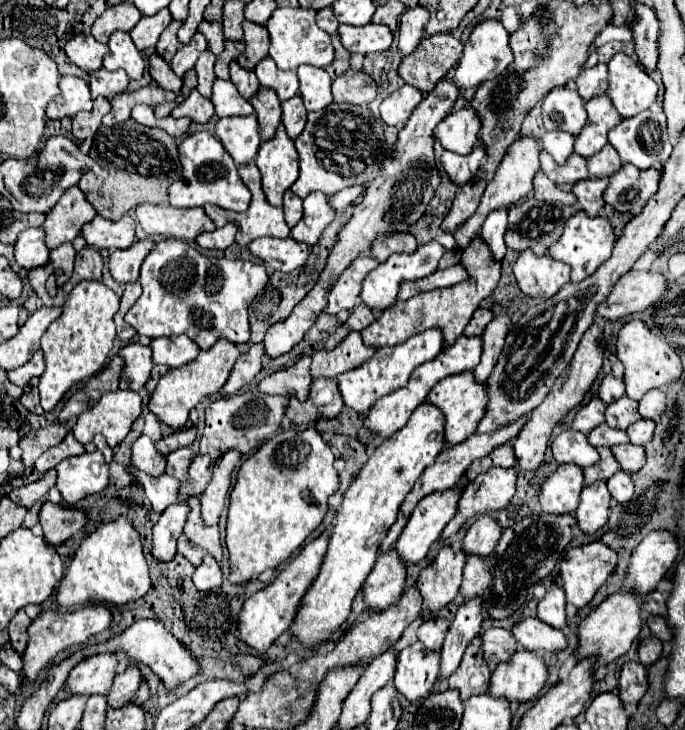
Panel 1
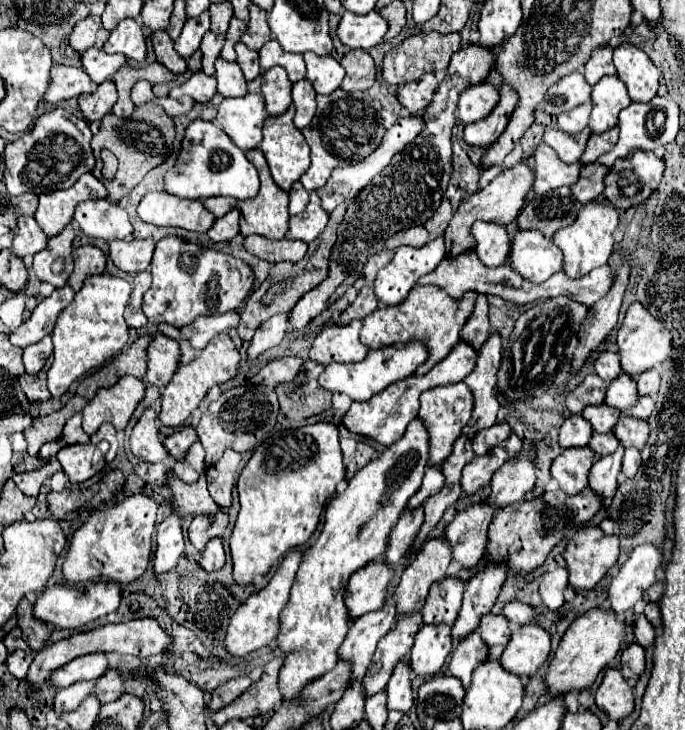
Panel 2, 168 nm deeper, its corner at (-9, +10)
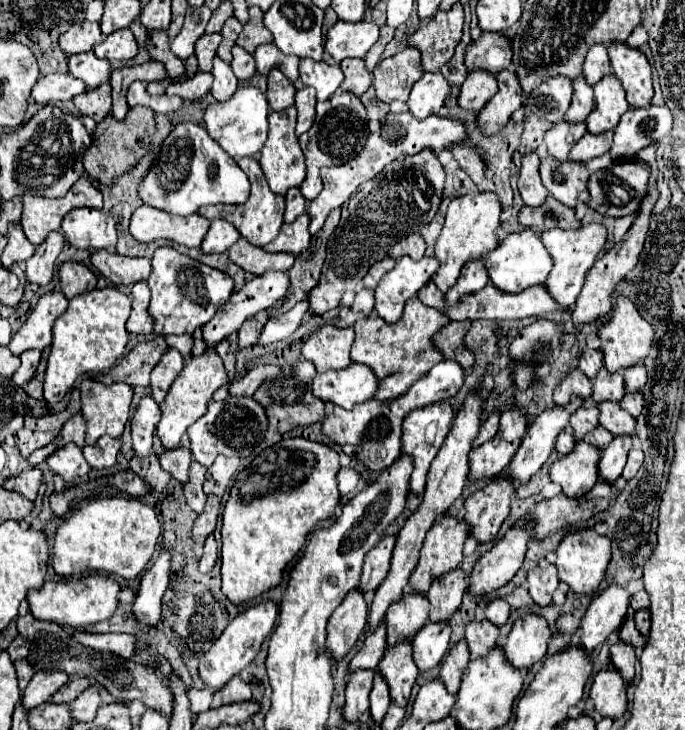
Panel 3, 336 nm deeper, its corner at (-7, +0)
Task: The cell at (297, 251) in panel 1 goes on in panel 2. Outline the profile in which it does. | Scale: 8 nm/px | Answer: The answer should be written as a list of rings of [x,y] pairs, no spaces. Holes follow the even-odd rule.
[[[245,236],[243,246],[249,254],[267,260],[267,262],[297,262],[305,256],[307,244],[299,240],[263,240],[263,236]]]

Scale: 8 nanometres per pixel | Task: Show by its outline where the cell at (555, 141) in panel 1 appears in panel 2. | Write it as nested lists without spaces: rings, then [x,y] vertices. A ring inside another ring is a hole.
[[[585,102],[571,112],[563,112],[557,116],[557,126],[565,132],[581,132],[589,124],[589,114],[591,114],[591,102]]]

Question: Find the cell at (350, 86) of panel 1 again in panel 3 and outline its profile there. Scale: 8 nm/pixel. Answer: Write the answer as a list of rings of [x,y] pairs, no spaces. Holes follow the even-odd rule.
[[[345,58],[341,62],[341,70],[345,74],[341,90],[347,90],[355,96],[361,96],[373,84],[373,74],[365,68],[365,62],[359,58]]]

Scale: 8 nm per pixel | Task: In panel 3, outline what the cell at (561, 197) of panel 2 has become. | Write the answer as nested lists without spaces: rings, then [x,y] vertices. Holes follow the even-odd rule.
[[[549,196],[541,206],[529,208],[523,206],[519,214],[519,222],[523,228],[533,228],[535,234],[543,234],[549,228],[563,228],[563,230],[575,230],[581,228],[581,222],[575,218],[575,212],[557,202],[553,196]]]

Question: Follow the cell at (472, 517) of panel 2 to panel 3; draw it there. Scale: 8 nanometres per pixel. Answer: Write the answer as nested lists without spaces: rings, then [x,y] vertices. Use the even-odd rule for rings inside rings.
[[[495,478],[489,486],[477,490],[465,500],[465,522],[477,544],[491,542],[503,520],[509,516],[511,494],[515,492],[513,482],[507,478]]]

